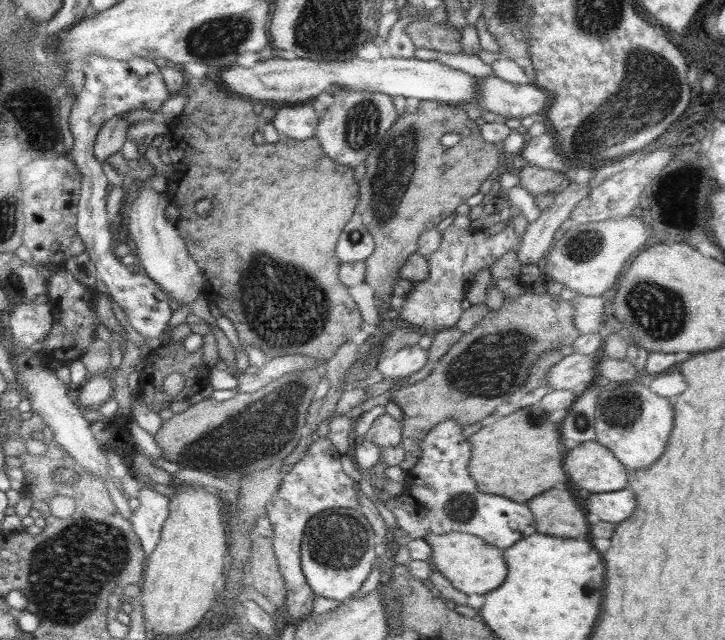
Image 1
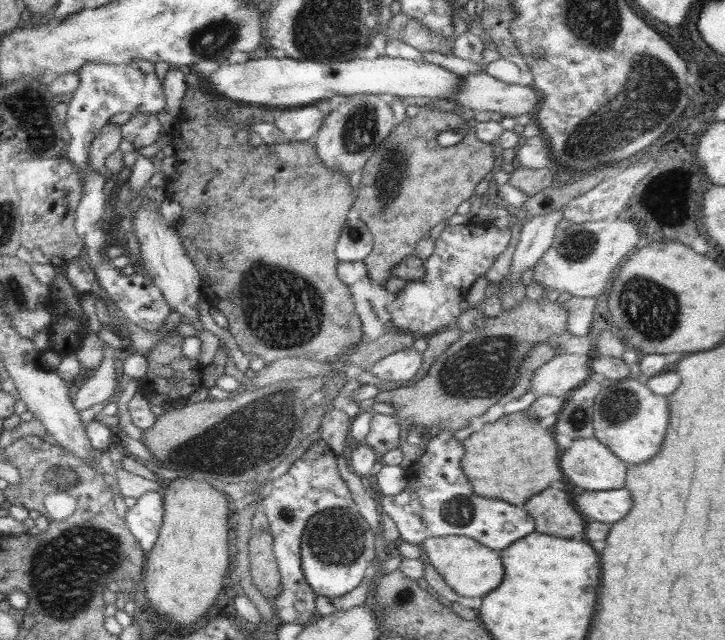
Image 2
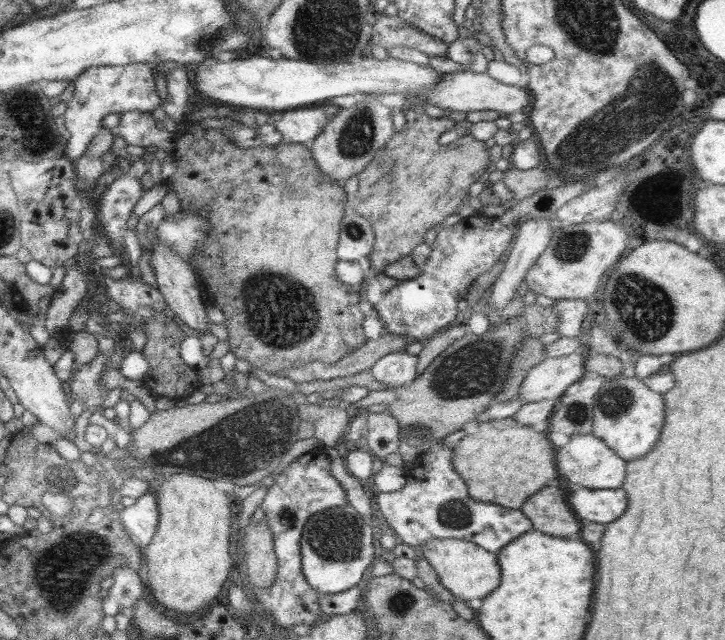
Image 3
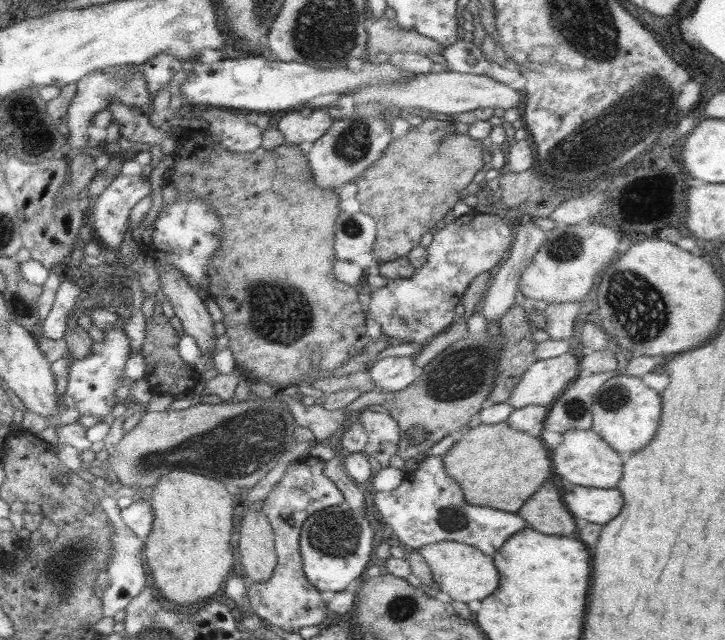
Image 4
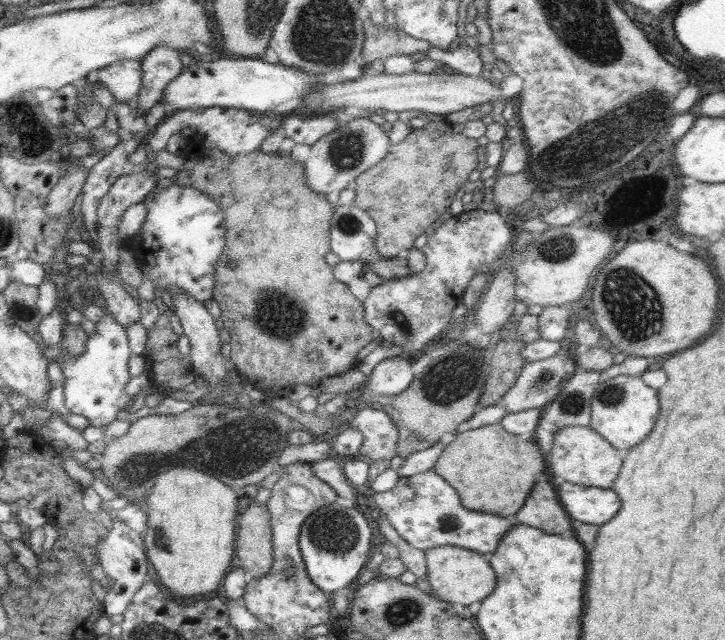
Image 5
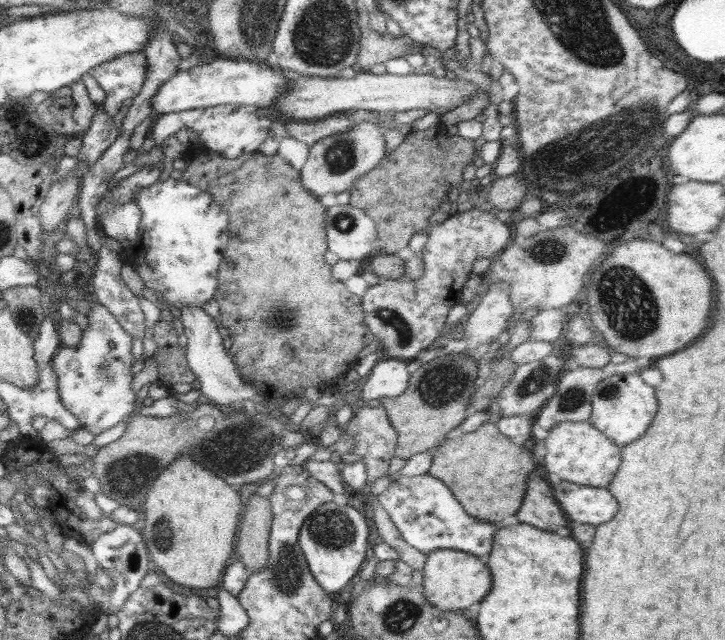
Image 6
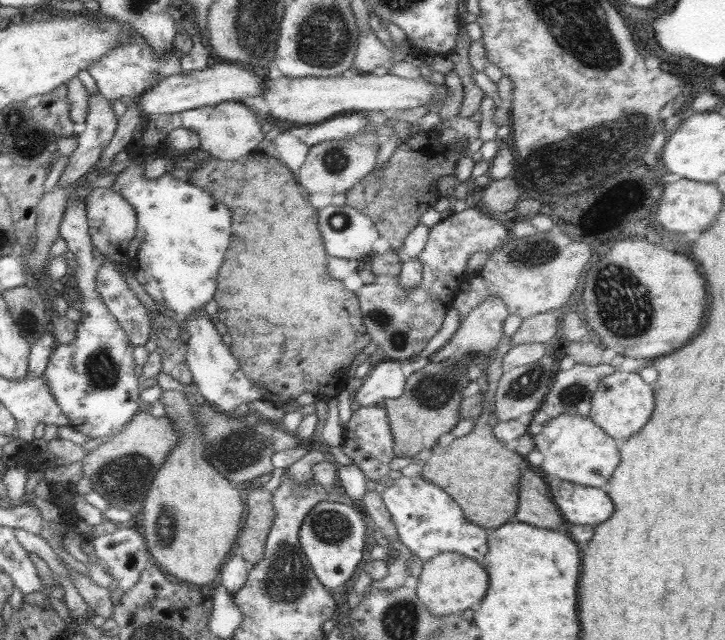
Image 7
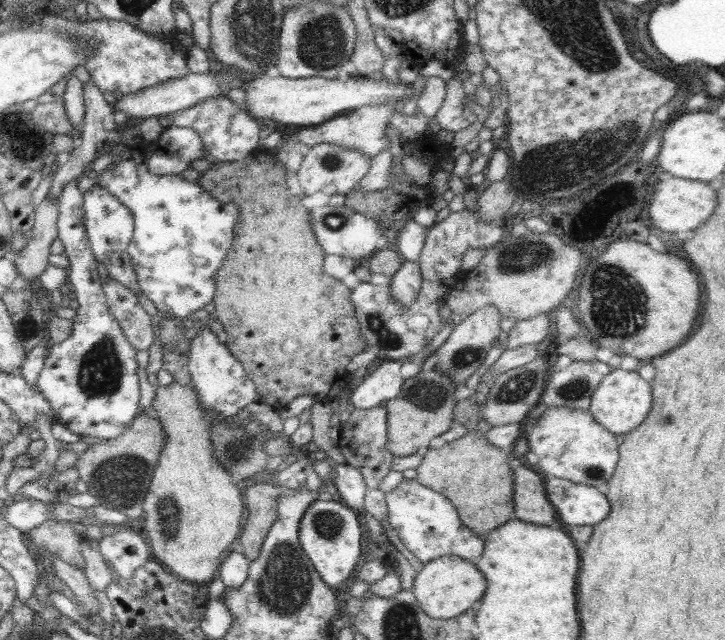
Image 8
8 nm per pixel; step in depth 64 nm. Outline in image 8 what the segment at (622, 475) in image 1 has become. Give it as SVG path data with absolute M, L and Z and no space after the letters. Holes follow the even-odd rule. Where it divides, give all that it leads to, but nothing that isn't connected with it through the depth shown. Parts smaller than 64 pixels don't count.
M560 406L560 408L545 410L532 427L527 426L525 428L523 422L524 419L521 421L521 436L525 436L528 440L529 452L538 456L538 464L533 469L542 477L552 475L556 478L570 480L576 484L596 487L603 493L607 490L608 481L612 478L619 461L619 445L615 435L598 424L589 411L584 412L584 410L578 410L578 408Z

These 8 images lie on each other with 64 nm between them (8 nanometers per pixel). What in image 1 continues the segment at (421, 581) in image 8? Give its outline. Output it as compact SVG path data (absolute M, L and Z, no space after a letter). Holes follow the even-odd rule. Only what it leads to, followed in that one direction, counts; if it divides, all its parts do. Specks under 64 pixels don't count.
M430 530L424 536L432 549L429 562L433 568L444 575L456 589L470 594L485 594L498 588L508 576L508 567L503 549L488 544L482 537L466 532L448 532L437 535Z

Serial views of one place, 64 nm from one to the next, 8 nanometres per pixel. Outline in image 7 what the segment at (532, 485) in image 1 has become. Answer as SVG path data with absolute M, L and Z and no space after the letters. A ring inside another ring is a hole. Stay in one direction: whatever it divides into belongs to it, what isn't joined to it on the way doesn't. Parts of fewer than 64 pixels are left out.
M480 416L480 420L477 420L476 426L470 433L459 438L456 437L448 446L437 444L428 450L425 454L426 460L422 474L419 476L424 477L426 481L436 483L442 489L446 489L446 492L462 507L464 516L469 522L491 529L506 524L507 519L516 514L520 478L522 478L522 472L531 466L525 456L520 455L515 450L508 449L504 442L494 435L493 427L486 422L488 422L488 418Z

